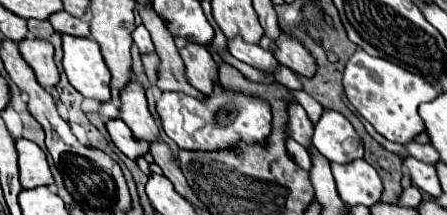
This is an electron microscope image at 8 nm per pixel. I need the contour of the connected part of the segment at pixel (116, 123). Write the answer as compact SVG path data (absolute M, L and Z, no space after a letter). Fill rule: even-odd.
M111 120L107 122L107 130L111 134L113 144L131 160L137 160L141 156L145 156L149 152L149 144L145 140L137 140L133 136L133 132L127 128L127 124L123 120Z

